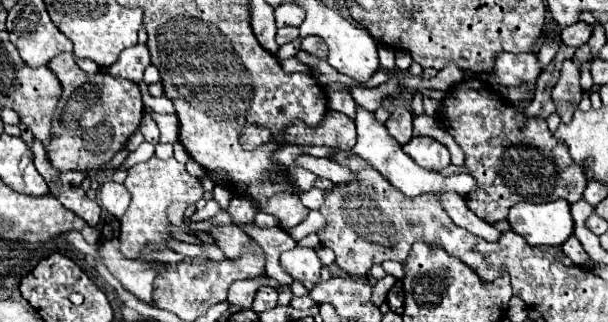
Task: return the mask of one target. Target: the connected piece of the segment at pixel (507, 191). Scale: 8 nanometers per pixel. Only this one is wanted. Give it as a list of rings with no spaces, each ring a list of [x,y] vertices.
[[[466,79],[458,83],[442,101],[440,117],[448,133],[462,147],[466,155],[466,167],[480,181],[480,193],[466,197],[466,205],[486,223],[496,223],[508,217],[508,209],[518,201],[548,203],[564,199],[570,205],[582,199],[588,185],[584,173],[568,161],[568,149],[562,141],[550,133],[548,125],[540,117],[530,121],[518,115],[514,105],[500,105],[492,97],[488,83],[480,79]]]

